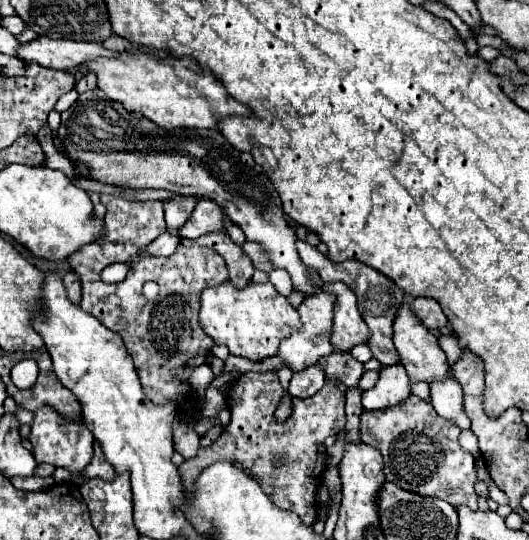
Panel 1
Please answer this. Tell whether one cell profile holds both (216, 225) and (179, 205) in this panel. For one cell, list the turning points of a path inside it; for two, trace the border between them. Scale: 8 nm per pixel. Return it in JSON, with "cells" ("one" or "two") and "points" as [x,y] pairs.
{"cells":"two","points":[[177,233],[178,228],[188,221],[188,218],[190,218],[194,208],[201,199]]}

